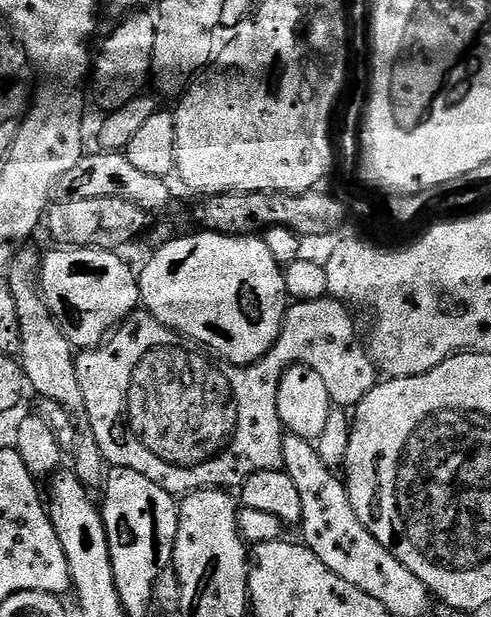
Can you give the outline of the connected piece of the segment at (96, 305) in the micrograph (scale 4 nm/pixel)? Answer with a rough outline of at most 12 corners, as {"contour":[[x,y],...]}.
{"contour":[[55,247],[40,288],[74,344],[101,343],[137,311],[117,251]]}

